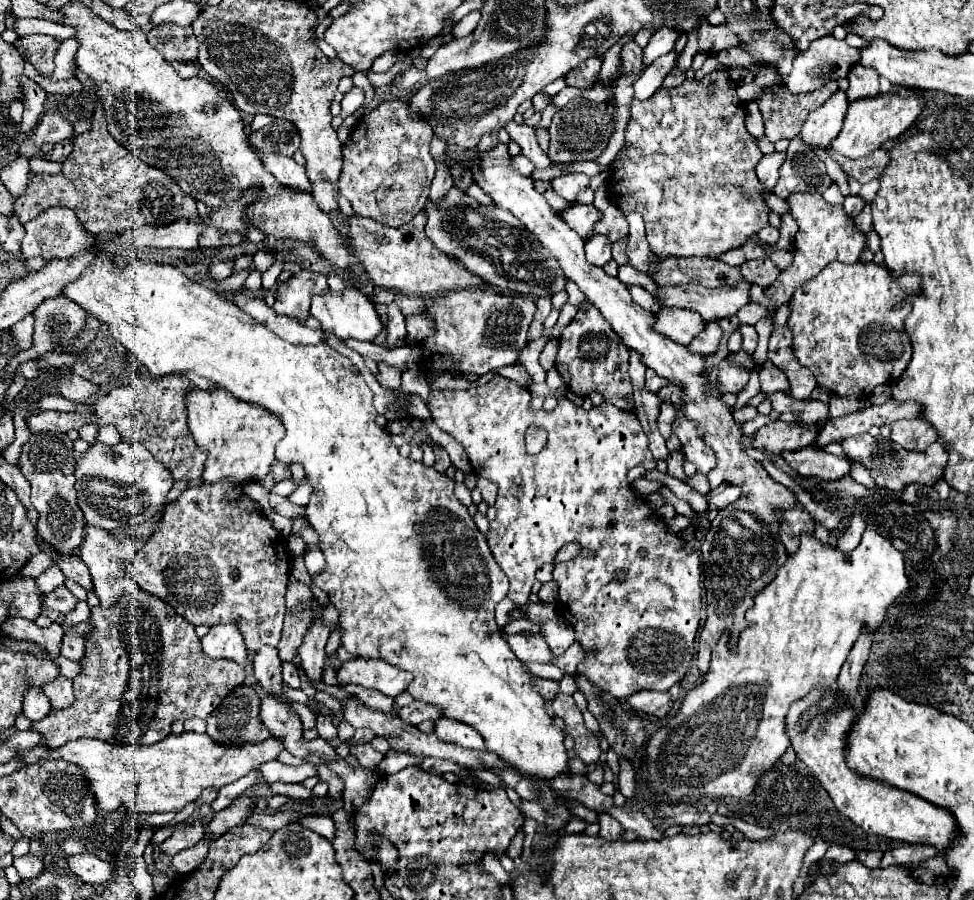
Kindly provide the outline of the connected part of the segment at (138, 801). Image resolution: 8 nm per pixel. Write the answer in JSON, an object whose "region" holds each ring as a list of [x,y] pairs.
{"region":[[[183,731],[179,735],[169,733],[159,743],[141,747],[111,745],[99,739],[77,739],[53,751],[37,745],[23,753],[23,759],[27,765],[33,765],[41,759],[61,757],[65,761],[81,765],[91,783],[97,805],[103,811],[117,811],[123,805],[131,813],[179,813],[187,803],[199,801],[205,789],[219,791],[221,787],[249,773],[257,773],[257,779],[261,779],[259,767],[271,759],[277,759],[283,749],[285,745],[279,737],[269,737],[261,743],[223,745],[215,743],[207,733]]]}

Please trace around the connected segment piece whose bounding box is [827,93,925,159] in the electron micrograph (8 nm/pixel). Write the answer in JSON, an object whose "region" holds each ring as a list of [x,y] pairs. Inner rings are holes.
{"region":[[[881,93],[875,99],[853,101],[849,105],[849,111],[847,111],[841,133],[831,141],[831,145],[827,149],[833,157],[839,157],[839,155],[843,155],[847,159],[865,157],[873,149],[881,147],[885,141],[889,141],[893,137],[899,137],[903,131],[907,131],[915,123],[915,119],[919,117],[923,105],[925,105],[925,99],[921,95],[911,97],[911,99],[899,99],[893,93],[887,93],[887,95]]]}

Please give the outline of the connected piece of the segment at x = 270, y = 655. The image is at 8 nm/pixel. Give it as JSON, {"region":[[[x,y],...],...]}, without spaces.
{"region":[[[261,647],[253,657],[253,673],[261,687],[267,693],[283,693],[281,691],[281,657],[275,647]]]}

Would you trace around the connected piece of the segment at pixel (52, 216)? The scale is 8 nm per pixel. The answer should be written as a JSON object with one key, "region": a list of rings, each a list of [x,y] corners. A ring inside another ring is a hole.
{"region":[[[51,207],[49,211],[41,213],[39,217],[35,217],[33,221],[25,223],[25,237],[21,243],[21,257],[35,257],[35,255],[43,255],[47,259],[65,259],[65,257],[73,257],[77,253],[83,251],[91,251],[97,243],[97,239],[93,235],[87,235],[75,213],[71,209],[65,207]]]}

